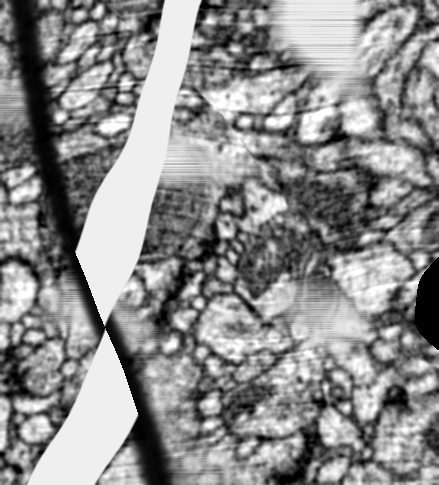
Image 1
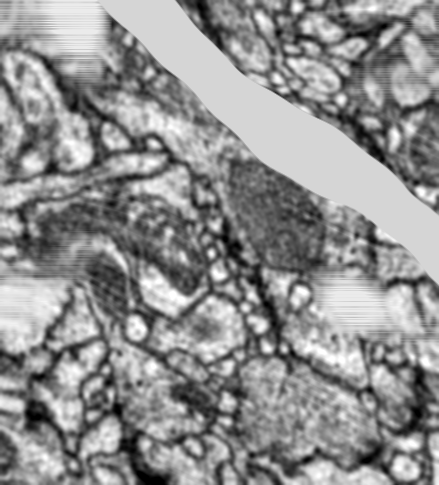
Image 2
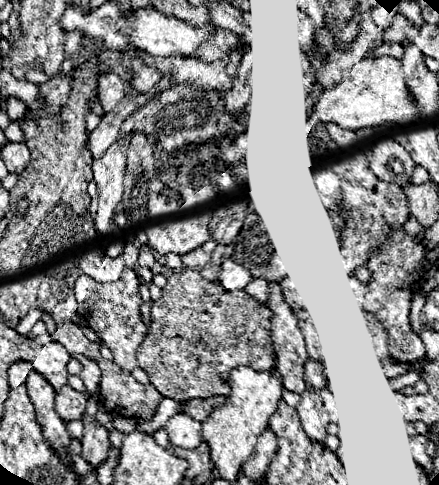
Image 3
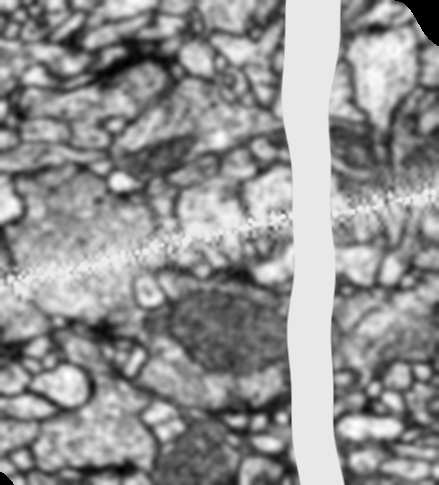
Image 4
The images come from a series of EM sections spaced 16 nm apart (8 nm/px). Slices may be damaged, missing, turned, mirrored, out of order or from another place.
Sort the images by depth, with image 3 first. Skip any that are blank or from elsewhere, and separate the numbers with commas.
3, 4, 1, 2

